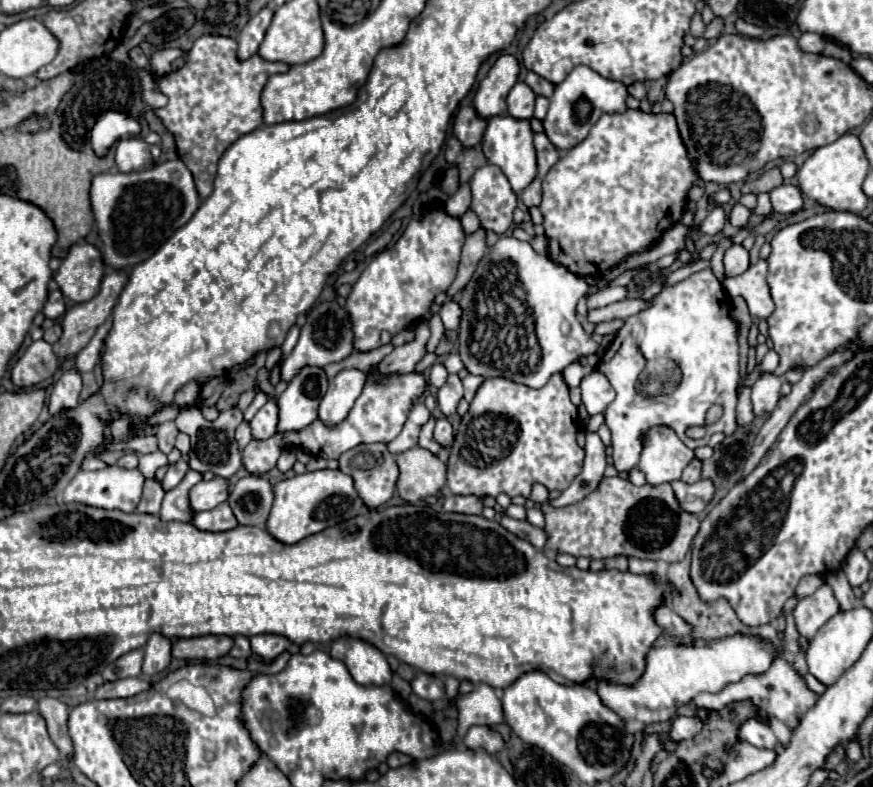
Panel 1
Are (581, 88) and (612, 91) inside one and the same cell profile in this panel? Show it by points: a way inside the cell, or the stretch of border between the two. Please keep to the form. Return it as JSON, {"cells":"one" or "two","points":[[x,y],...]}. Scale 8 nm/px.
{"cells":"one","points":[[593,88]]}

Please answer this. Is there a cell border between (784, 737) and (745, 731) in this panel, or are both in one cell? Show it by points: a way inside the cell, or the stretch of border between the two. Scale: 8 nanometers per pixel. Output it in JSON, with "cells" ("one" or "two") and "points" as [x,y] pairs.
{"cells":"two","points":[[768,722],[779,744]]}

